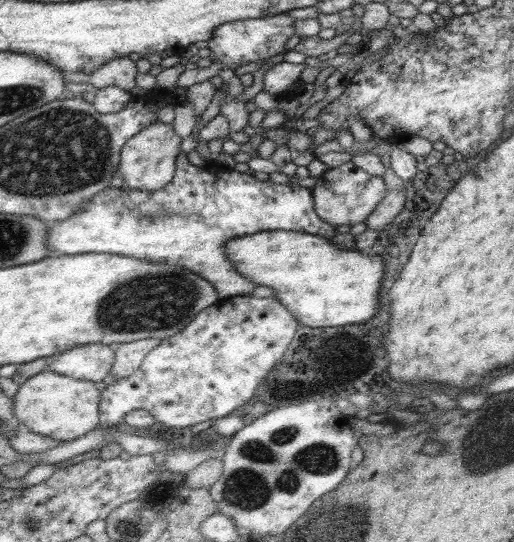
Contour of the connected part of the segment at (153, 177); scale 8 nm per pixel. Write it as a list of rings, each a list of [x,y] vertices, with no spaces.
[[[159,121],[143,127],[121,147],[118,171],[123,186],[131,189],[156,190],[167,185],[174,177],[175,161],[180,153],[181,137],[175,134],[170,124]]]

